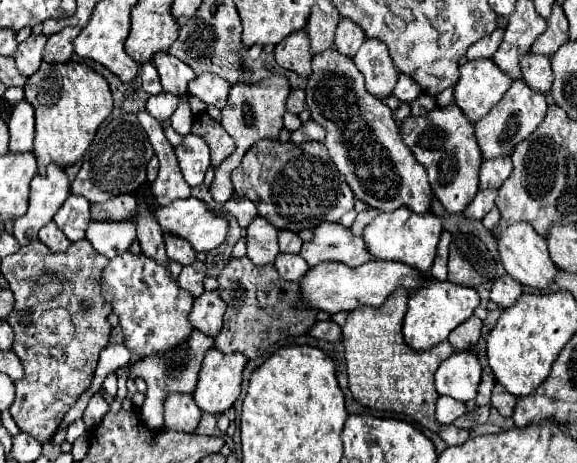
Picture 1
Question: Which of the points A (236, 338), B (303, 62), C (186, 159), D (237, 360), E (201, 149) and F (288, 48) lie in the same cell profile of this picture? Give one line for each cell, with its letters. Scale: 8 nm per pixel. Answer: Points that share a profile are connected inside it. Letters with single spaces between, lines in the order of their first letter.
A
B F
C E
D

